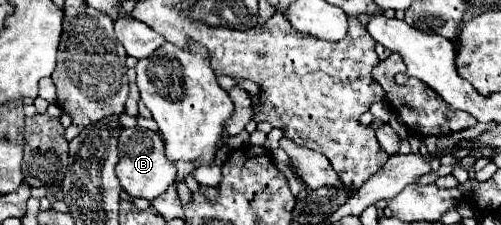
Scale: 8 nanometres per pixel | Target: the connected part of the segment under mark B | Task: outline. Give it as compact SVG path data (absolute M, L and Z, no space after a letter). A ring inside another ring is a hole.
M131 127L131 129L123 129L119 135L119 163L115 167L115 173L119 177L121 189L125 193L129 193L131 197L143 197L143 199L155 199L161 193L165 193L165 189L169 185L175 183L177 177L177 167L173 161L169 161L165 157L165 149L163 149L163 141L159 139L159 135L155 131L149 129L141 129L141 127Z

